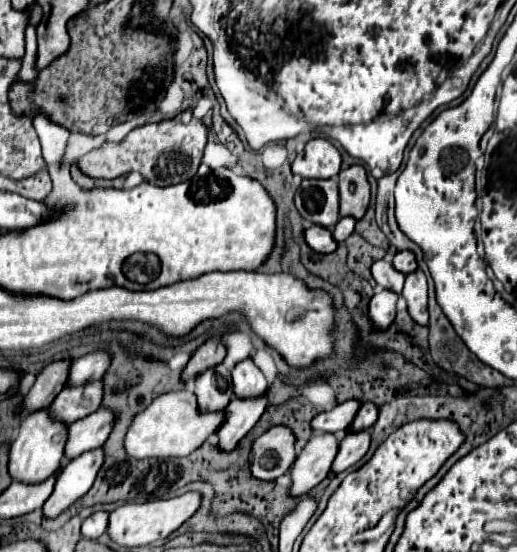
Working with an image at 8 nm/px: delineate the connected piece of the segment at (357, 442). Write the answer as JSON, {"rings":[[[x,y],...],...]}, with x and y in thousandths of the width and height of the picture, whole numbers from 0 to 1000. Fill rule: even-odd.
{"rings":[[[716,781],[669,784],[658,799],[654,824],[642,839],[642,857],[654,861],[654,857],[669,853],[673,846],[681,846],[685,839],[692,839],[708,824],[712,810],[716,810]]]}

